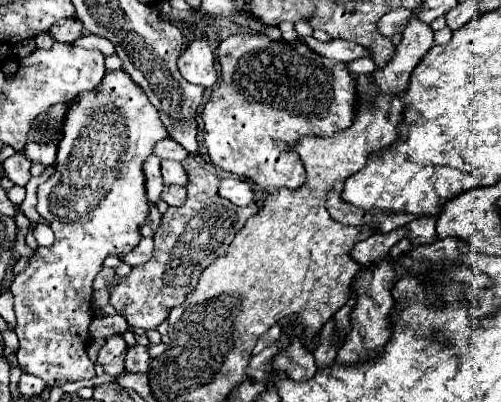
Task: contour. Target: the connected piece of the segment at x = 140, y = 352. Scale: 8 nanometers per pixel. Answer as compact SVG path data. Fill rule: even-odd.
M133 345L127 349L125 357L125 369L131 373L147 373L151 357L147 355L147 349L143 345Z

